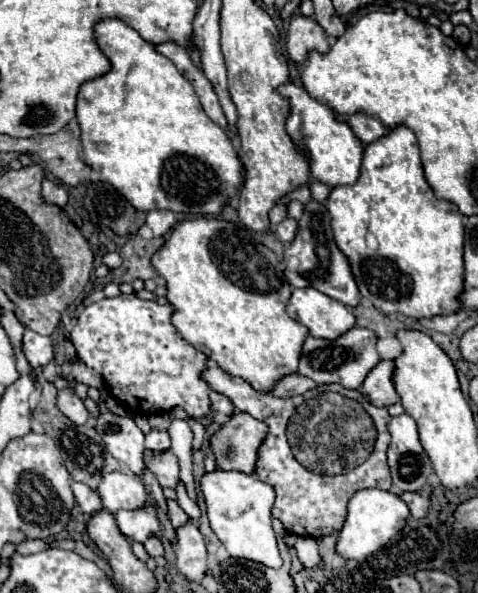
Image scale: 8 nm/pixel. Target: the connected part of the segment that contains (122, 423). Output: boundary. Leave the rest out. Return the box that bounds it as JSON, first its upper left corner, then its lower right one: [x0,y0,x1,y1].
[96,403,146,475]

